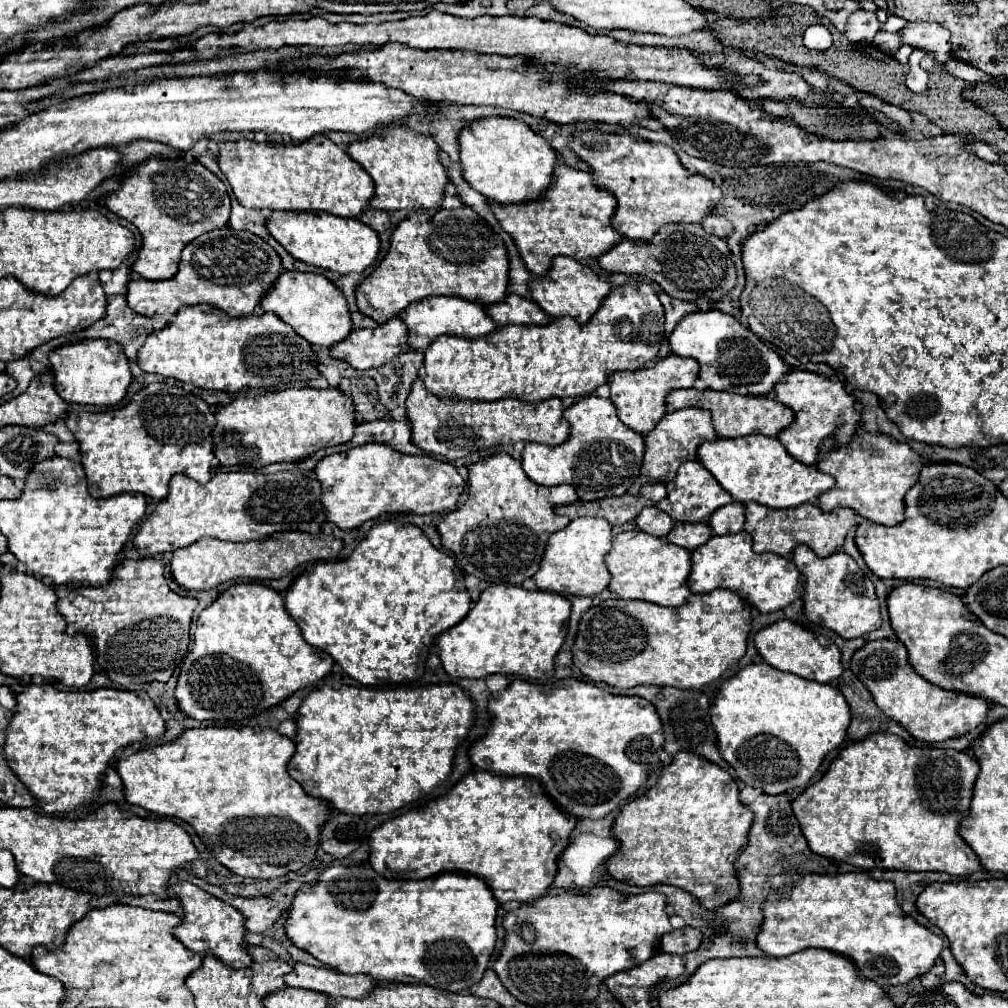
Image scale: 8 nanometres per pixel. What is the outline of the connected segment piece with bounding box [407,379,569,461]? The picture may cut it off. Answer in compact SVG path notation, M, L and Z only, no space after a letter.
M421 379L411 385L407 395L407 417L411 423L411 443L431 455L441 455L447 461L467 457L471 451L481 451L497 443L515 443L515 441L537 441L545 445L559 445L569 437L569 423L563 417L561 399L551 397L539 403L525 403L521 399L499 399L499 401L469 401L469 399L439 399L427 391Z

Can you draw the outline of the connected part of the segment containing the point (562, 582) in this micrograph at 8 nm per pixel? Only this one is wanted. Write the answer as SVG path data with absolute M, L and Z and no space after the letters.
M577 517L565 529L555 531L545 547L539 571L533 575L543 591L569 593L581 597L595 597L609 585L609 571L605 567L605 553L611 549L611 525L599 517Z

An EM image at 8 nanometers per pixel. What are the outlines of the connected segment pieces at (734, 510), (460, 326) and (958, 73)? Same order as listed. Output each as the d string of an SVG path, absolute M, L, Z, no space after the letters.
M729 503L709 517L709 527L715 535L739 533L743 529L743 523L745 523L745 507L741 503Z
M425 297L413 301L405 311L397 315L407 325L407 345L411 349L425 349L433 339L441 335L459 335L467 339L475 339L495 331L495 323L487 317L485 309L473 301L465 301L461 297Z
M951 58L944 64L945 70L952 76L956 78L961 78L969 83L973 84L975 82L987 82L993 77L987 73L973 67L972 65L965 63L963 61Z

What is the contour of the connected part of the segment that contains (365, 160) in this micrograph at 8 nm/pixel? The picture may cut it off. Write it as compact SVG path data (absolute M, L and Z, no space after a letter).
M405 125L387 127L367 139L355 141L347 147L347 155L355 159L373 179L375 195L371 197L371 207L397 211L397 209L429 209L441 207L443 189L447 185L447 171L439 163L439 147L427 135L421 135Z

